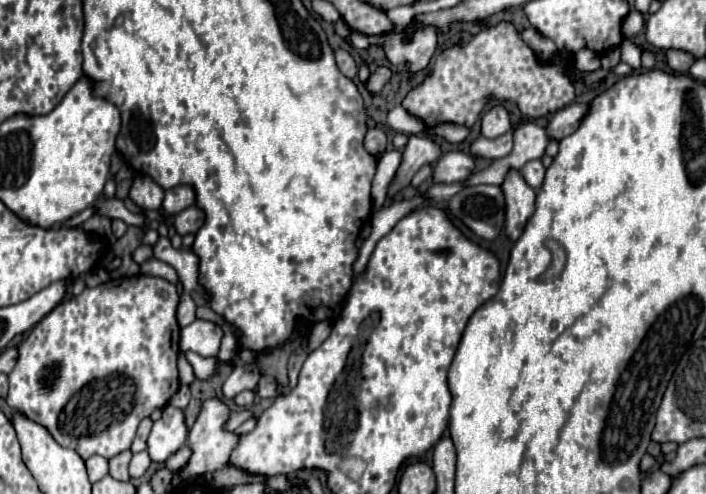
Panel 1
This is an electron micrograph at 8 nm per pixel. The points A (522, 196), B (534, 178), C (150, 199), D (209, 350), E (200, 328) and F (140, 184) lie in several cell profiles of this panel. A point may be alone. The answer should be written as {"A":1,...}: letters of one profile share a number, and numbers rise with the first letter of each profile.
{"A":1,"B":2,"C":3,"D":4,"E":4,"F":3}

